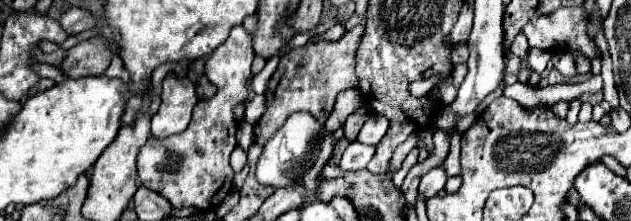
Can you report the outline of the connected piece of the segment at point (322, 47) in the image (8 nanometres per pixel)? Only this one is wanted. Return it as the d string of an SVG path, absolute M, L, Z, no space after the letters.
M358 25L352 31L348 31L340 41L308 41L304 47L290 49L278 63L274 75L270 77L268 89L264 93L266 97L266 113L260 117L260 121L254 127L254 141L258 145L264 145L266 139L286 121L286 115L294 111L310 111L316 119L326 121L326 115L334 107L336 95L344 89L356 89L358 77L354 73L356 65L356 51L362 41L362 35L366 31L366 25Z

